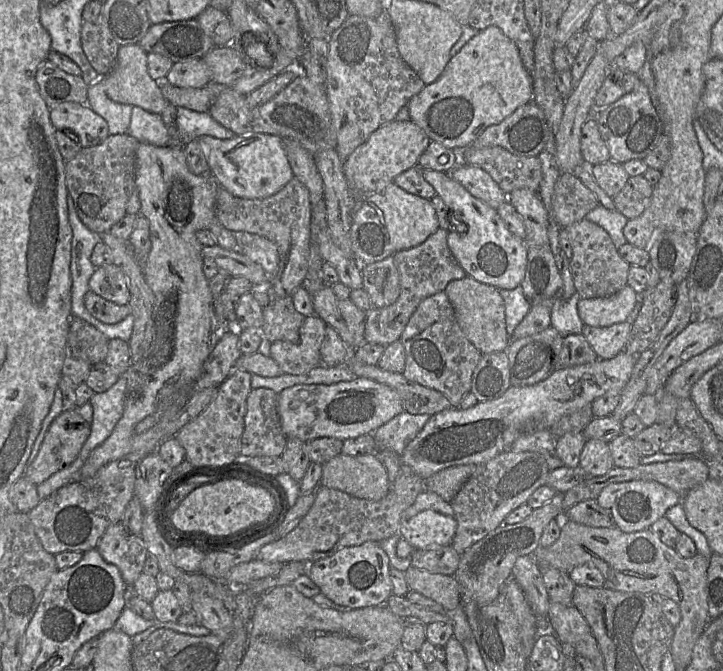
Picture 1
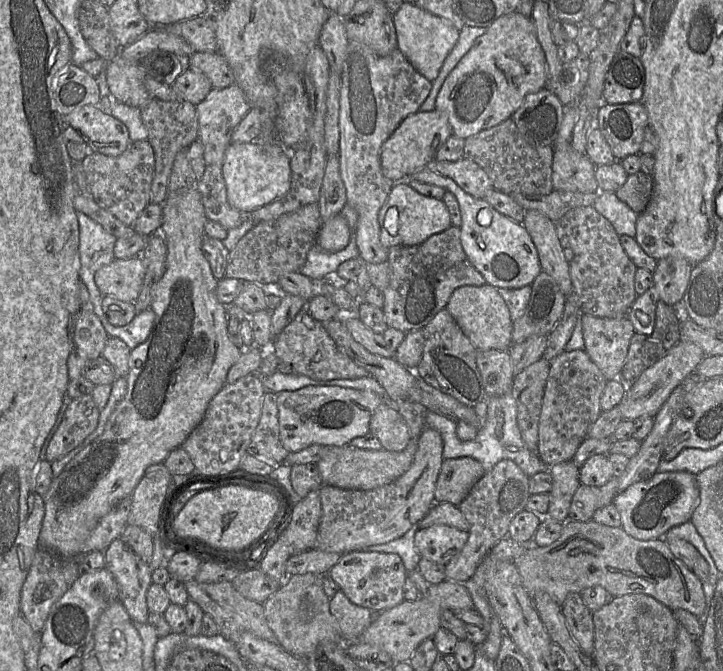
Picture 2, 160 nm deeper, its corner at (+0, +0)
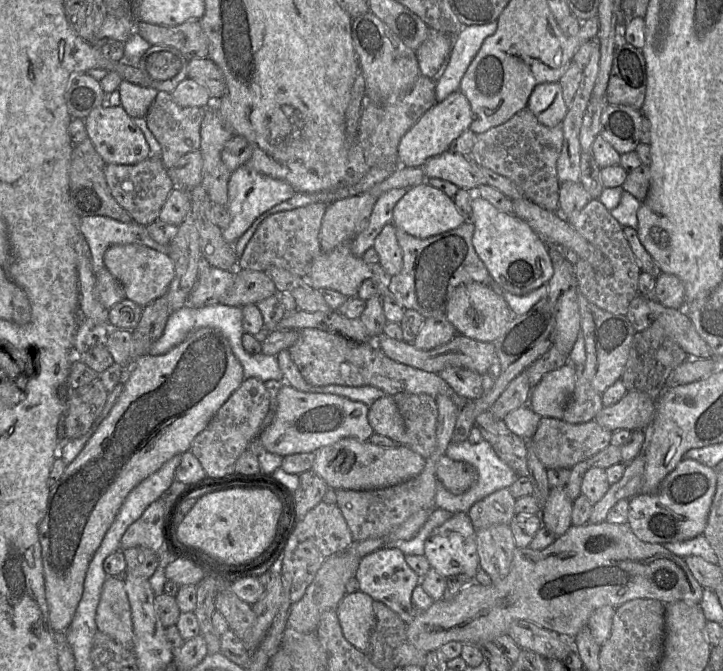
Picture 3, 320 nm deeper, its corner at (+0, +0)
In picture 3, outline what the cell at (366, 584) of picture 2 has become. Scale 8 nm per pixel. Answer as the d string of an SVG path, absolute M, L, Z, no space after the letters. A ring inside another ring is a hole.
M381 548L360 559L354 578L359 582L359 591L380 601L397 613L406 623L411 623L418 611L412 604L412 592L421 583L420 578L406 563L404 553L397 548Z

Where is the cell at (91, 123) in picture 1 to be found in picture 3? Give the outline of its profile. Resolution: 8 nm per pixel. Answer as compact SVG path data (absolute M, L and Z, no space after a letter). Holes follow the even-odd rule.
M121 106L97 107L84 119L87 138L106 164L137 164L151 156L144 134Z

